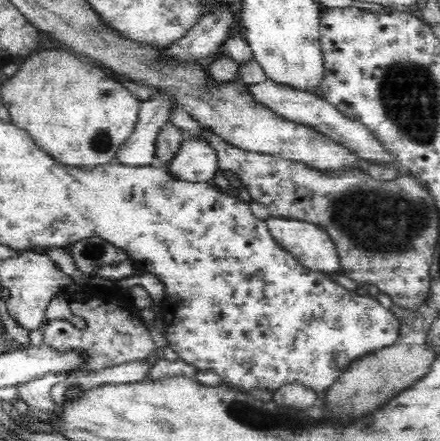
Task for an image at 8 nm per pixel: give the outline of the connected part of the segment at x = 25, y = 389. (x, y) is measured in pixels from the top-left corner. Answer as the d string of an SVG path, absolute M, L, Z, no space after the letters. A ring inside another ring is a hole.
M46 373L34 380L24 380L16 384L17 396L31 408L47 413L54 412L56 400L50 399L50 389L62 378L60 373Z

